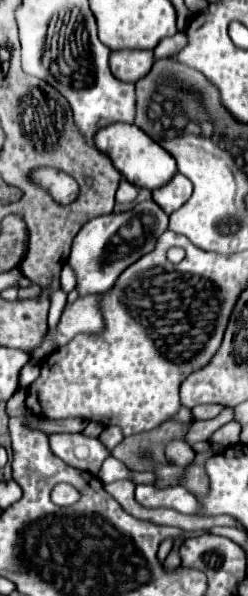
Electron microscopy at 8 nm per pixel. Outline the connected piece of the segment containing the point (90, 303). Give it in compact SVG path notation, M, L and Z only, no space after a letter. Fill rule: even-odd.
M103 294L77 298L75 304L67 306L63 310L63 316L59 320L59 328L55 332L59 346L69 344L79 334L95 336L95 334L101 334L105 330L101 300L103 300Z

